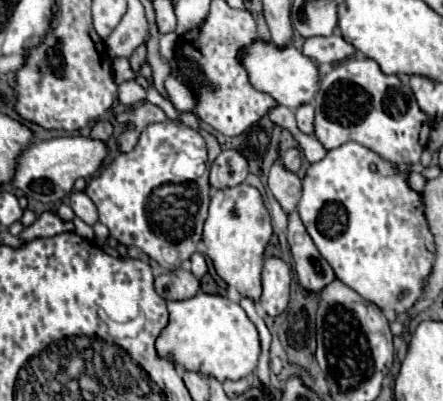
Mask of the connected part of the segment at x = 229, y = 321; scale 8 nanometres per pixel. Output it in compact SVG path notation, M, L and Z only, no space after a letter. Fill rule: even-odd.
M198 293L184 301L168 301L170 321L156 339L156 353L184 371L214 377L220 383L248 377L258 363L260 339L254 323L238 303L220 295Z

